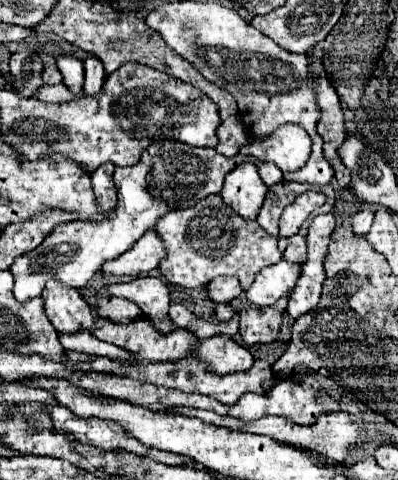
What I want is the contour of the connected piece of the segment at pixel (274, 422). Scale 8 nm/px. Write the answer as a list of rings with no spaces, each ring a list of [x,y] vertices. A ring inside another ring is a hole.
[[[174,408],[174,414],[182,414],[182,416],[192,416],[192,418],[200,418],[202,422],[212,422],[218,426],[226,426],[230,430],[242,430],[242,432],[252,432],[252,434],[266,434],[274,440],[292,444],[292,446],[300,446],[304,450],[314,450],[318,454],[324,454],[336,462],[342,462],[350,450],[350,446],[354,446],[358,442],[358,424],[350,422],[350,414],[346,412],[334,412],[334,414],[324,414],[322,418],[318,418],[318,422],[314,426],[298,426],[286,418],[280,416],[266,416],[254,422],[244,422],[238,418],[230,418],[230,416],[218,416],[216,412],[208,412],[208,410],[194,410],[194,408]]]

